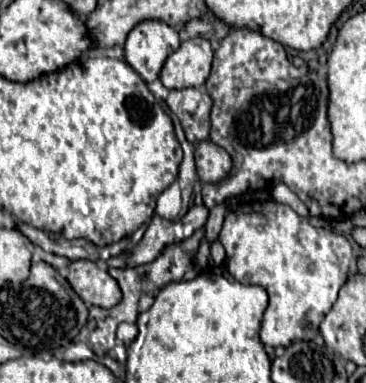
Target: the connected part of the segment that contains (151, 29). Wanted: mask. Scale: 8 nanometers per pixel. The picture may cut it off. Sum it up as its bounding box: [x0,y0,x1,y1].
[124,21,180,81]

